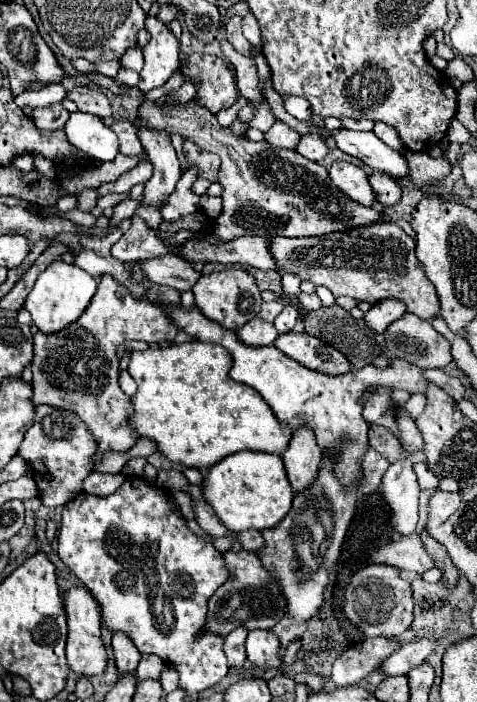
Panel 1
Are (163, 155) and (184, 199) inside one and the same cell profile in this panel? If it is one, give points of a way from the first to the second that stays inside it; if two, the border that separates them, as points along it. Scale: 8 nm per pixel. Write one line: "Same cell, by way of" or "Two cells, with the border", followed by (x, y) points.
Two cells, with the border (160, 211), (175, 191), (175, 186), (181, 179), (183, 171)

